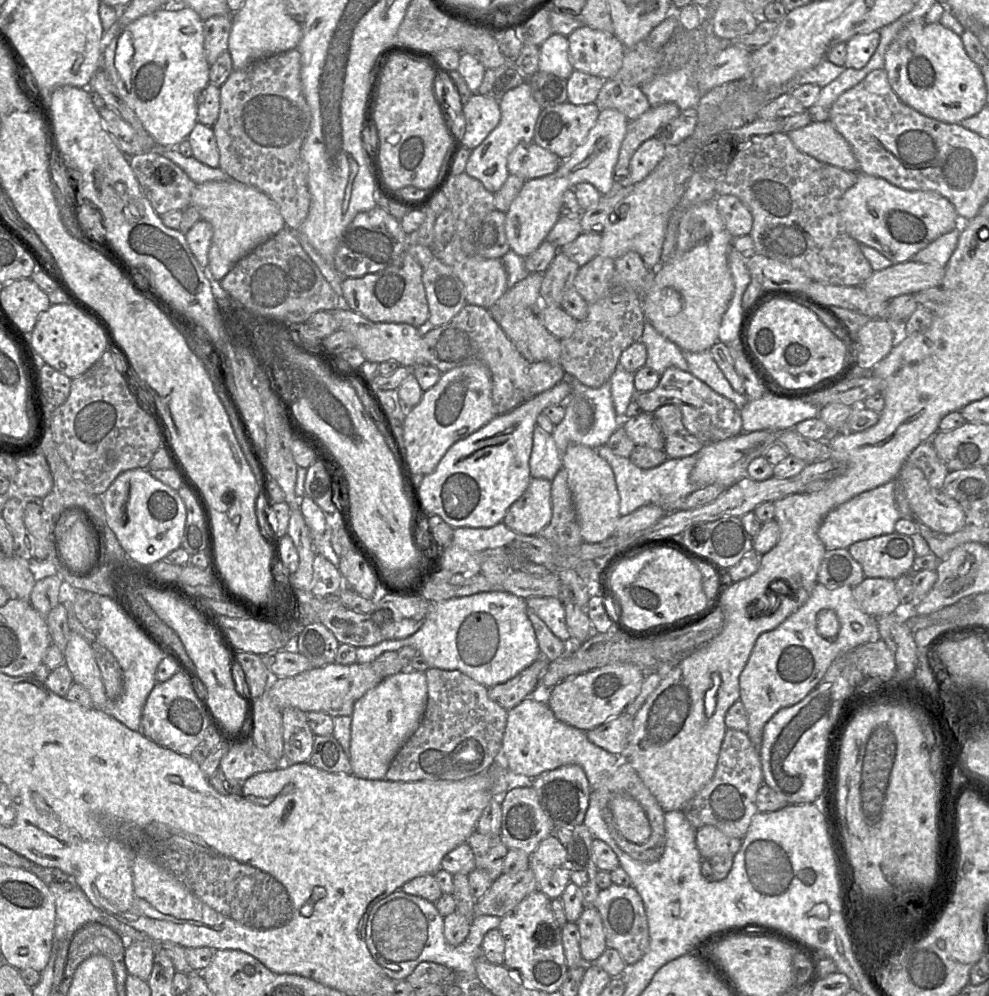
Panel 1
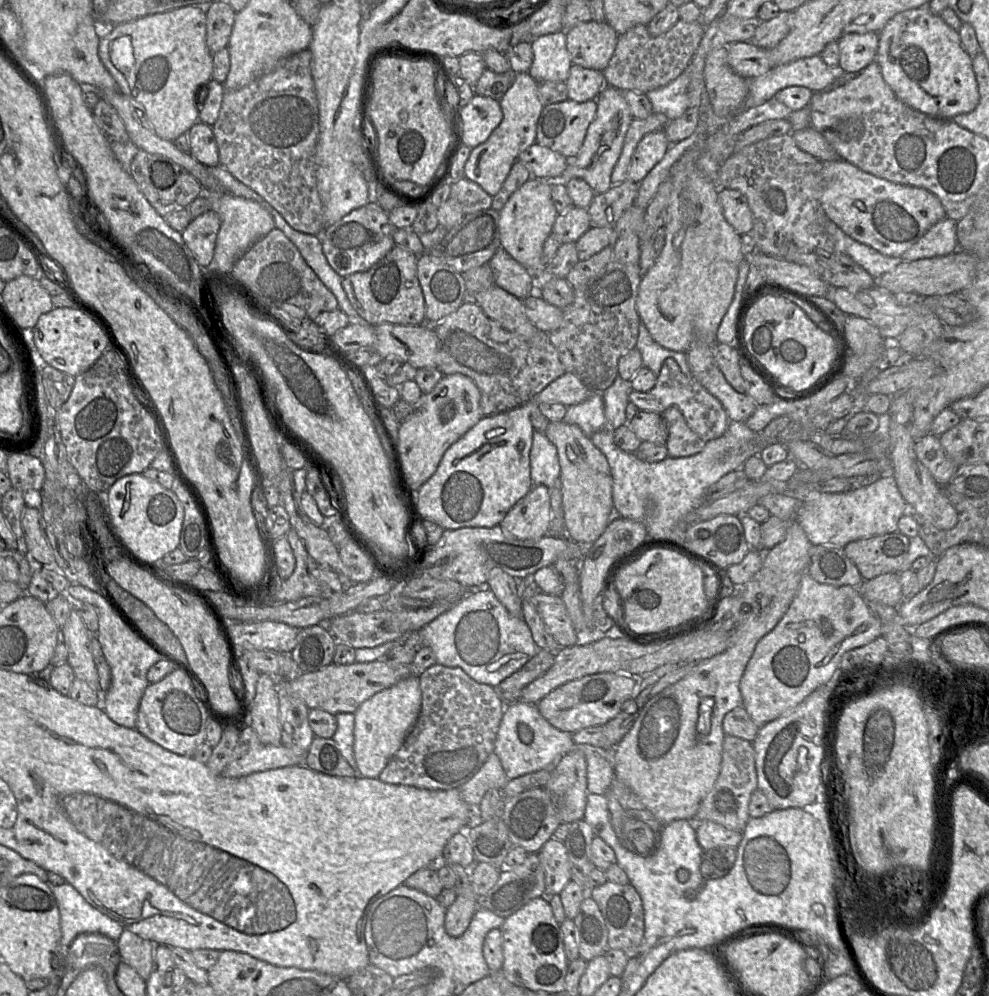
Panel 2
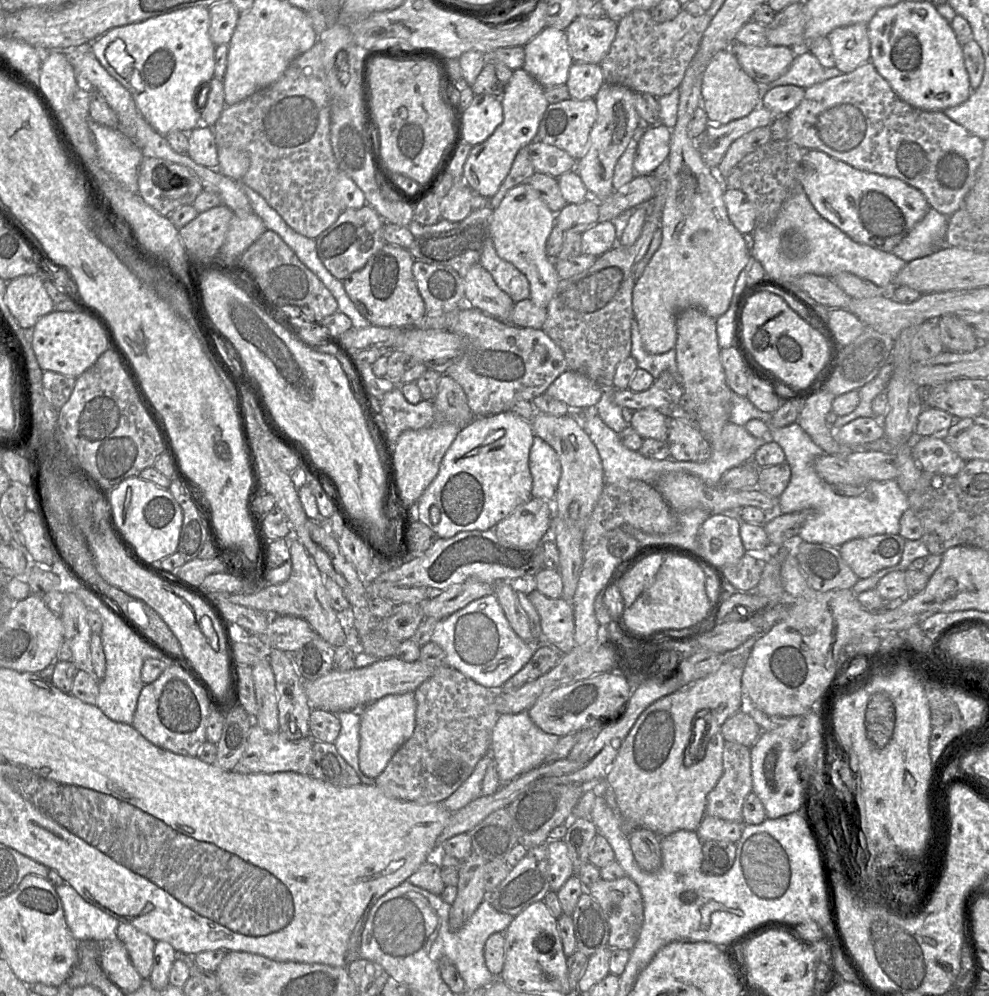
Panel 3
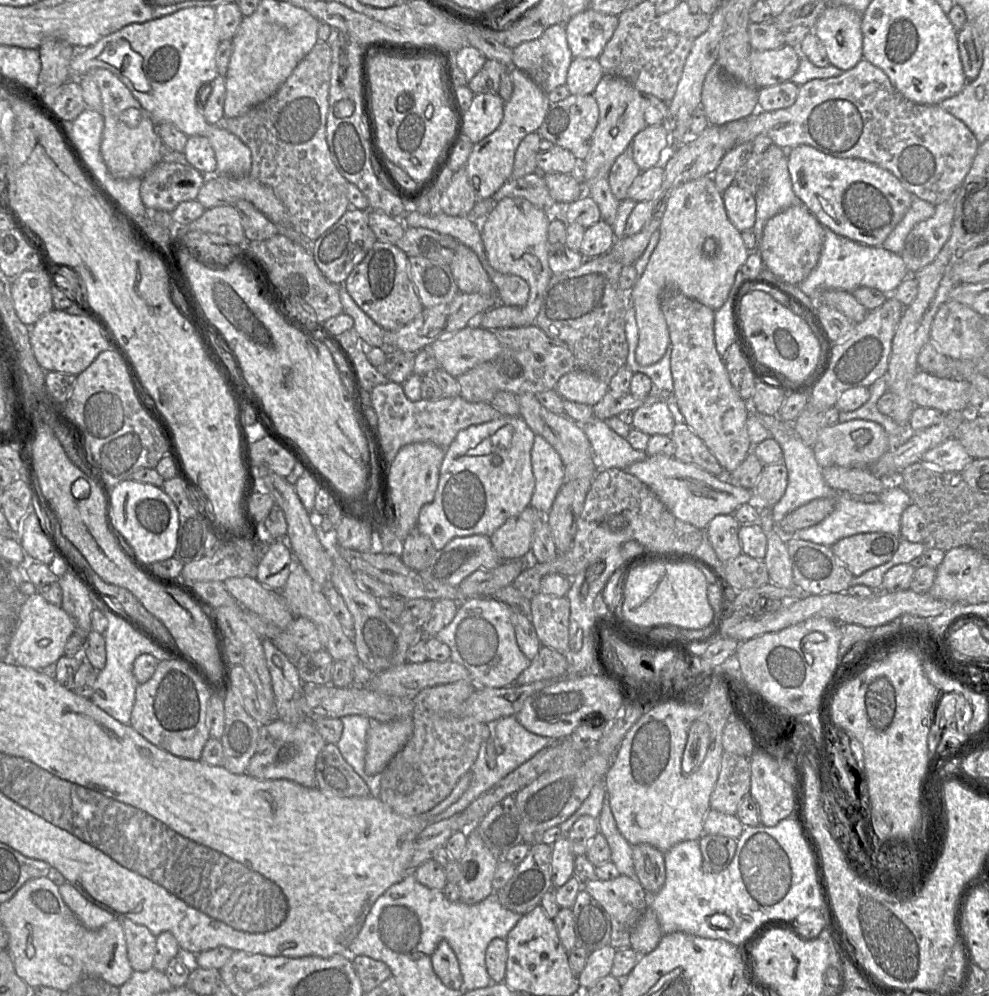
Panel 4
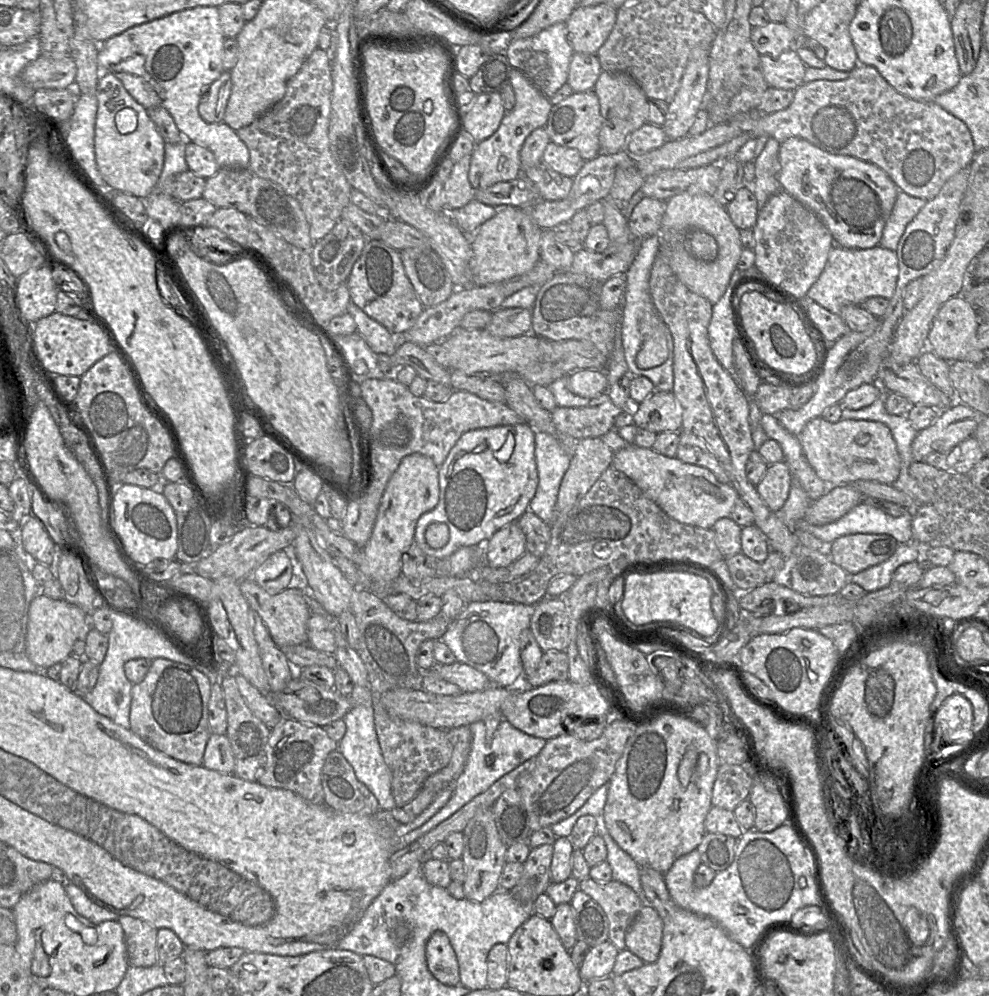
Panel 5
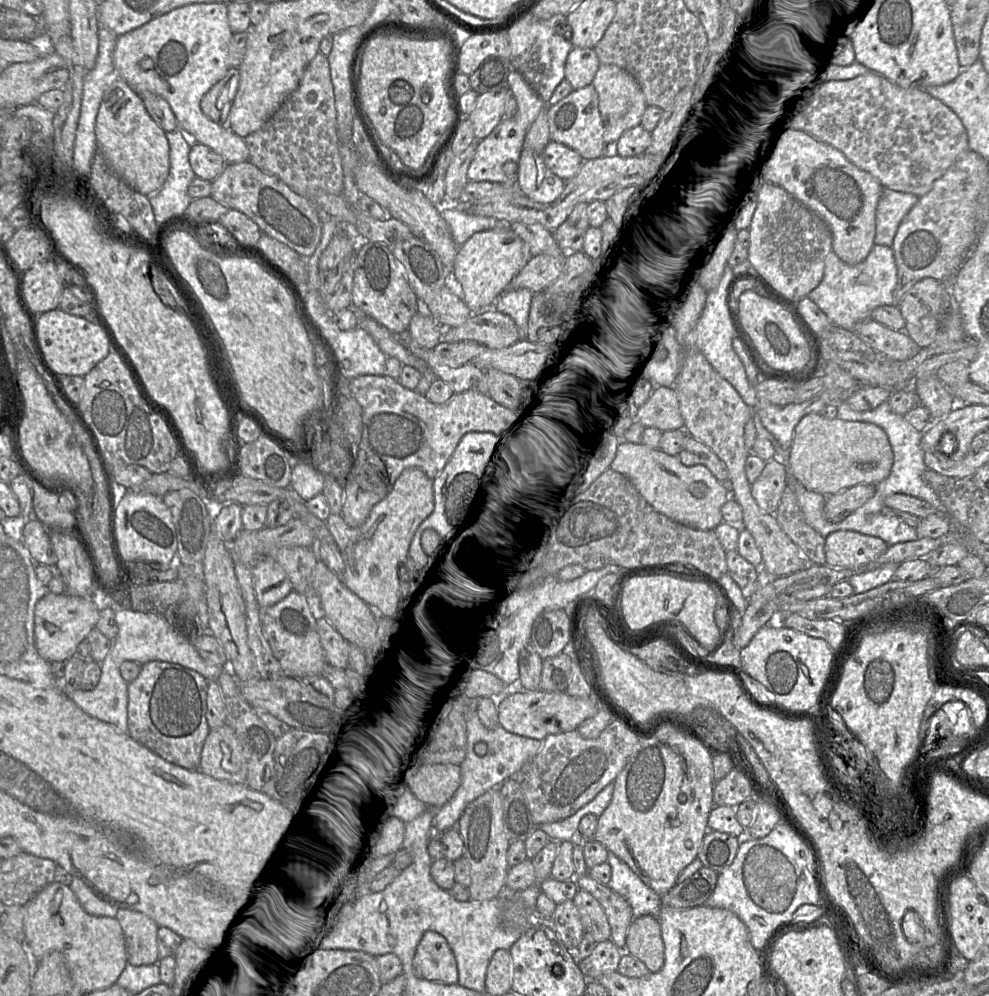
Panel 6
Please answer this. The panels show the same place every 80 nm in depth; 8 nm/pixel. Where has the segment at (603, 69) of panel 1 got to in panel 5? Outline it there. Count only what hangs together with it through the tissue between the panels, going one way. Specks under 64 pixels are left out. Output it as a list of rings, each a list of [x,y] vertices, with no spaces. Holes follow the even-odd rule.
[[[606,3],[577,6],[566,21],[574,52],[597,54],[617,20],[617,9]]]

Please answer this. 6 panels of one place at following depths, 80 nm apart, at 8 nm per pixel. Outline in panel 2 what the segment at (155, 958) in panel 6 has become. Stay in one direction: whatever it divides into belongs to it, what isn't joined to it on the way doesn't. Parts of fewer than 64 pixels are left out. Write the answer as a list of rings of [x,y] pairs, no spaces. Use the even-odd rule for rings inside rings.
[[[124,929],[116,941],[121,960],[147,980],[153,966],[155,945],[139,935]]]

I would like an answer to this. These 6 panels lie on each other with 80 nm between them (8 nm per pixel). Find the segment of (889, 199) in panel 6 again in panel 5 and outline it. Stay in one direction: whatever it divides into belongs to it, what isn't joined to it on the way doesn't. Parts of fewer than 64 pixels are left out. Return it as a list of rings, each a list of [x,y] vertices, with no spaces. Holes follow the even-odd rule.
[[[899,191],[891,214],[883,228],[879,245],[895,251],[907,224],[917,215],[927,201]]]

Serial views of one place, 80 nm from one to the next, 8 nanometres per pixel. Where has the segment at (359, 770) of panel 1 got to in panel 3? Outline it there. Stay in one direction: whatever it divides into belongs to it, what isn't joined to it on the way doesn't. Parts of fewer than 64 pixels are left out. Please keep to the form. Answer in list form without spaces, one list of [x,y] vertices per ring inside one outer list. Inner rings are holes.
[[[413,692],[386,695],[359,710],[361,772],[375,779],[382,773],[395,752],[412,736],[415,728],[416,701]]]

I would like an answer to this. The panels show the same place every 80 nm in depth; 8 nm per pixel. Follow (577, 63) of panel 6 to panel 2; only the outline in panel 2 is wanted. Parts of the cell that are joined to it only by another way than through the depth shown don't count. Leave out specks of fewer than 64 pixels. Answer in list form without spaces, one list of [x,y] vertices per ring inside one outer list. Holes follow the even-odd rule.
[[[572,64],[566,80],[568,99],[582,103],[596,100],[605,85],[603,71]]]

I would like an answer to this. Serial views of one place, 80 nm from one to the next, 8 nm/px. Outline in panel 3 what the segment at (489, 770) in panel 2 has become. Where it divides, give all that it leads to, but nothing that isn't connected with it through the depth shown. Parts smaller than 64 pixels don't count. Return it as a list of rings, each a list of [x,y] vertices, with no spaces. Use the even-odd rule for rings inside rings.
[[[486,753],[476,764],[472,774],[442,803],[450,812],[457,811],[481,795],[481,785],[486,769],[493,760],[490,753]]]

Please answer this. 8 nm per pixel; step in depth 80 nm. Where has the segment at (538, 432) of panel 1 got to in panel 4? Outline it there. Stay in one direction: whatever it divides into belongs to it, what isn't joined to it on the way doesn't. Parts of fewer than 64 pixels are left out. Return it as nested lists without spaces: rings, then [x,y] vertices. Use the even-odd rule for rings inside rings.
[[[540,435],[534,438],[531,463],[535,487],[529,506],[546,516],[564,483],[565,468],[557,451]]]

